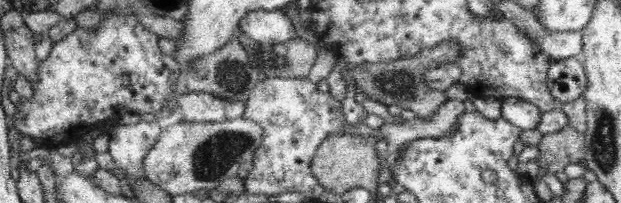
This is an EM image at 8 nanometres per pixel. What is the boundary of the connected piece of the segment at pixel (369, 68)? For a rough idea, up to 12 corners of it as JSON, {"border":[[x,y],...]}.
{"border":[[453,40],[396,62],[348,72],[372,101],[432,121],[446,93],[427,68],[460,56]]}

